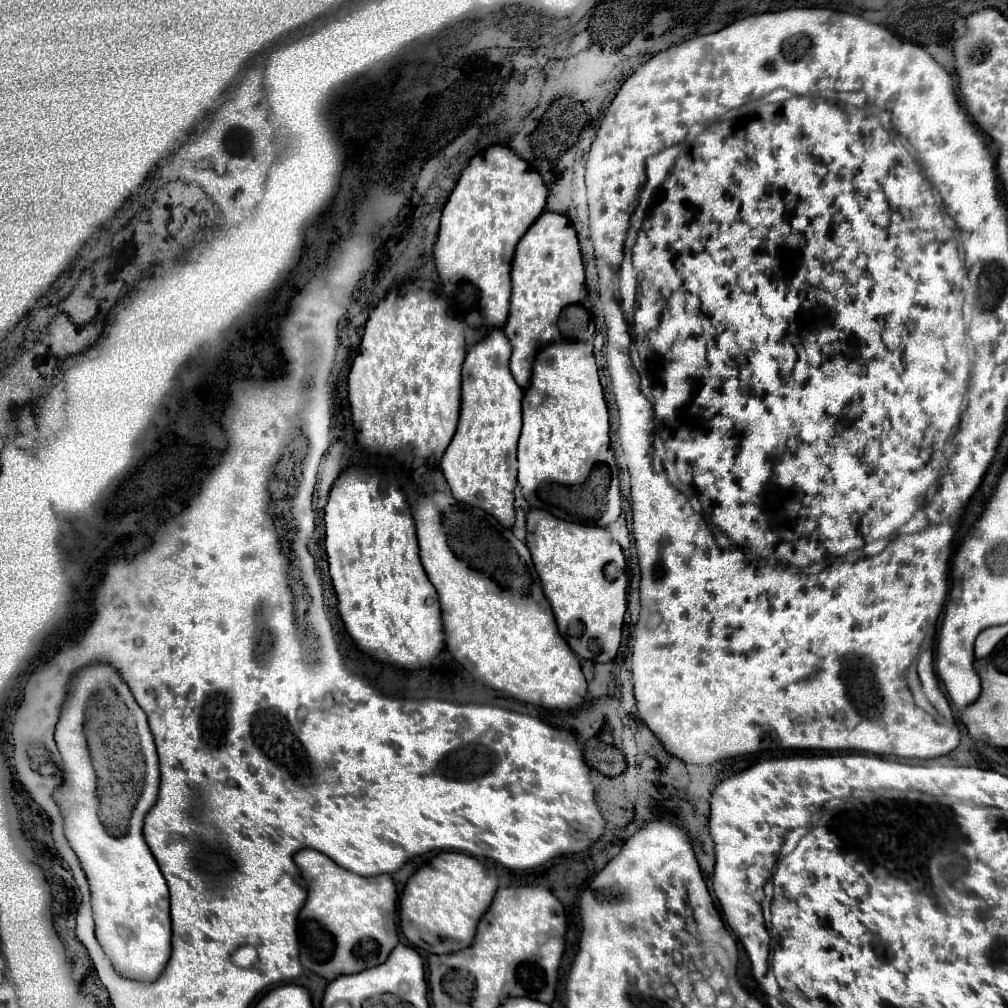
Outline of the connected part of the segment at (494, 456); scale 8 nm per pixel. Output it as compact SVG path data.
M494 329L486 339L476 343L462 365L462 407L460 423L452 443L442 457L442 473L456 501L476 505L492 513L500 525L514 525L514 487L516 487L516 445L522 427L522 389L508 369L510 345L504 331Z

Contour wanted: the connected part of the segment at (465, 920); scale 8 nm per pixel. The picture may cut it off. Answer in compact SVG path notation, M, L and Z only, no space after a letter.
M440 853L422 865L404 885L398 901L400 929L404 937L426 953L454 953L470 945L476 923L488 909L498 877L492 867L466 853Z

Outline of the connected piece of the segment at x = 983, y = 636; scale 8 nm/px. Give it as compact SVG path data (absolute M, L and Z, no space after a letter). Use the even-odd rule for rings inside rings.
M1000 625L1000 627L994 627L994 631L992 631L992 627L988 627L988 629L984 629L984 631L978 635L976 645L974 645L974 655L976 655L976 659L988 657L988 653L994 649L994 645L1002 639L1002 625Z

